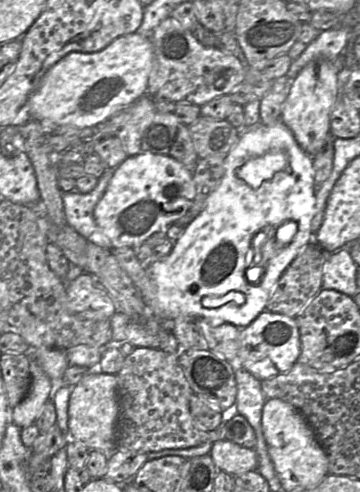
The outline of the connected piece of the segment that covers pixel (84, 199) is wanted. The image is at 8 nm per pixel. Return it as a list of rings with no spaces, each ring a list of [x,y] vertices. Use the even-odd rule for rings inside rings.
[[[106,168],[96,187],[89,193],[82,194],[77,191],[62,193],[67,225],[88,240],[89,236],[99,229],[93,216],[94,208],[103,196],[114,170],[115,168]]]

